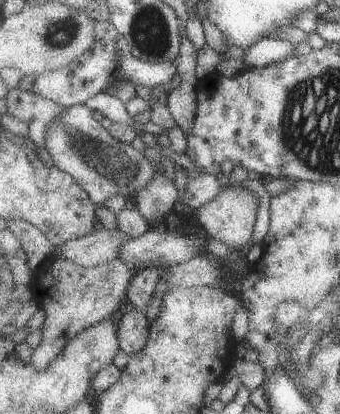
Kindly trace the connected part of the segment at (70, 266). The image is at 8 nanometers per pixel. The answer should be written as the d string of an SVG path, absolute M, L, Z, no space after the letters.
M57 257L48 260L35 273L32 282L32 297L46 312L46 322L42 328L44 338L32 355L35 367L45 371L77 335L105 319L113 318L115 313L119 314L120 307L129 298L133 279L139 271L141 267L128 265L121 258L89 268L79 267L77 263Z

